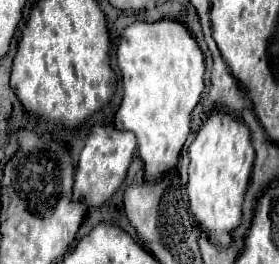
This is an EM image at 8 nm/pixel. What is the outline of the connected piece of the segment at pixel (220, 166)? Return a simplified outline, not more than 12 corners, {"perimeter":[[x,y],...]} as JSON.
{"perimeter":[[213,111],[189,145],[189,207],[215,247],[243,219],[249,127]]}

